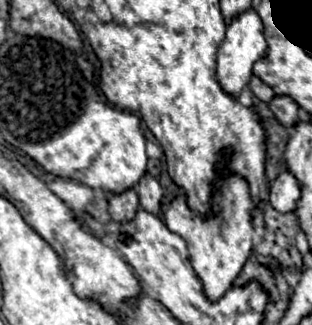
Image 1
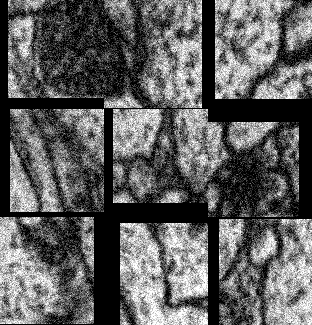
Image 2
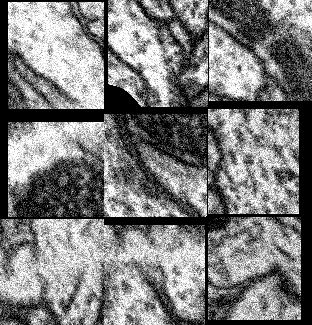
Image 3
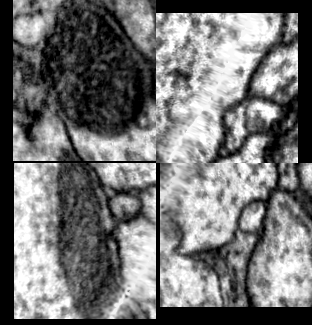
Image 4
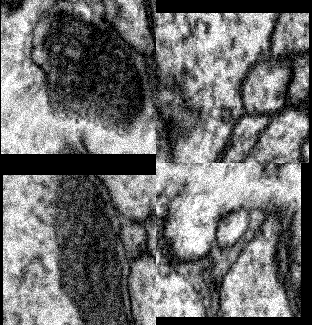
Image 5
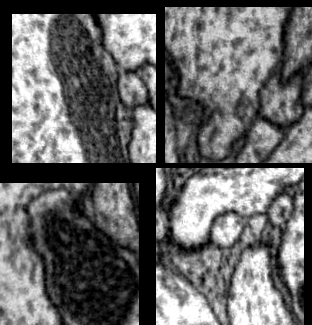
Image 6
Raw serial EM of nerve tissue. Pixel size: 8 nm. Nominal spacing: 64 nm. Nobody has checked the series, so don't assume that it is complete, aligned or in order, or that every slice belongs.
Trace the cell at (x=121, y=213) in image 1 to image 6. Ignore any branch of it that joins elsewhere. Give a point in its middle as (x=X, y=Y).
(x=131, y=90)

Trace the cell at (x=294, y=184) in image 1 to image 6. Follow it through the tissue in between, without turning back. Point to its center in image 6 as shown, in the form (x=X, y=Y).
(x=226, y=230)

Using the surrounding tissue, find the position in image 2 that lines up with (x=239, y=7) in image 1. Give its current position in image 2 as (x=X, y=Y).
(x=309, y=36)

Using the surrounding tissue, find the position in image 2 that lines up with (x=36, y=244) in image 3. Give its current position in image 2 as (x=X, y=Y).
(x=237, y=254)

